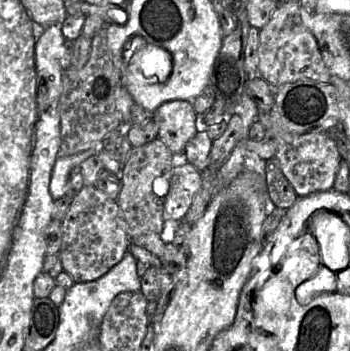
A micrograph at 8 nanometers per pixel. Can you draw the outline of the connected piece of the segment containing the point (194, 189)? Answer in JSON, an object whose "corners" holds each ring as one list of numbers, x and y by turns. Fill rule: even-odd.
{"corners":[[178,161,173,168,170,188,164,203,165,220,169,218,182,221,201,185,201,172,187,161]]}

